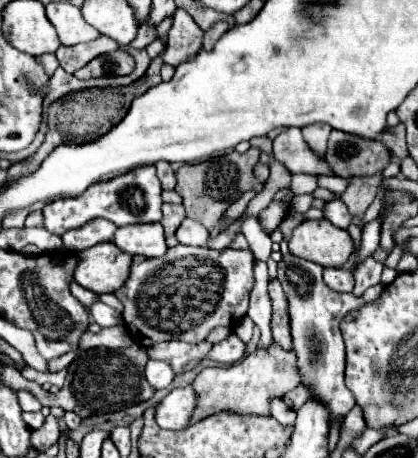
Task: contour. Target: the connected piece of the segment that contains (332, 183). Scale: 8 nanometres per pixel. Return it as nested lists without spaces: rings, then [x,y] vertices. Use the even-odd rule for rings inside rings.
[[[318,175],[318,187],[326,187],[330,191],[334,191],[336,195],[342,195],[348,187],[349,180],[341,177],[326,177],[326,175]]]

